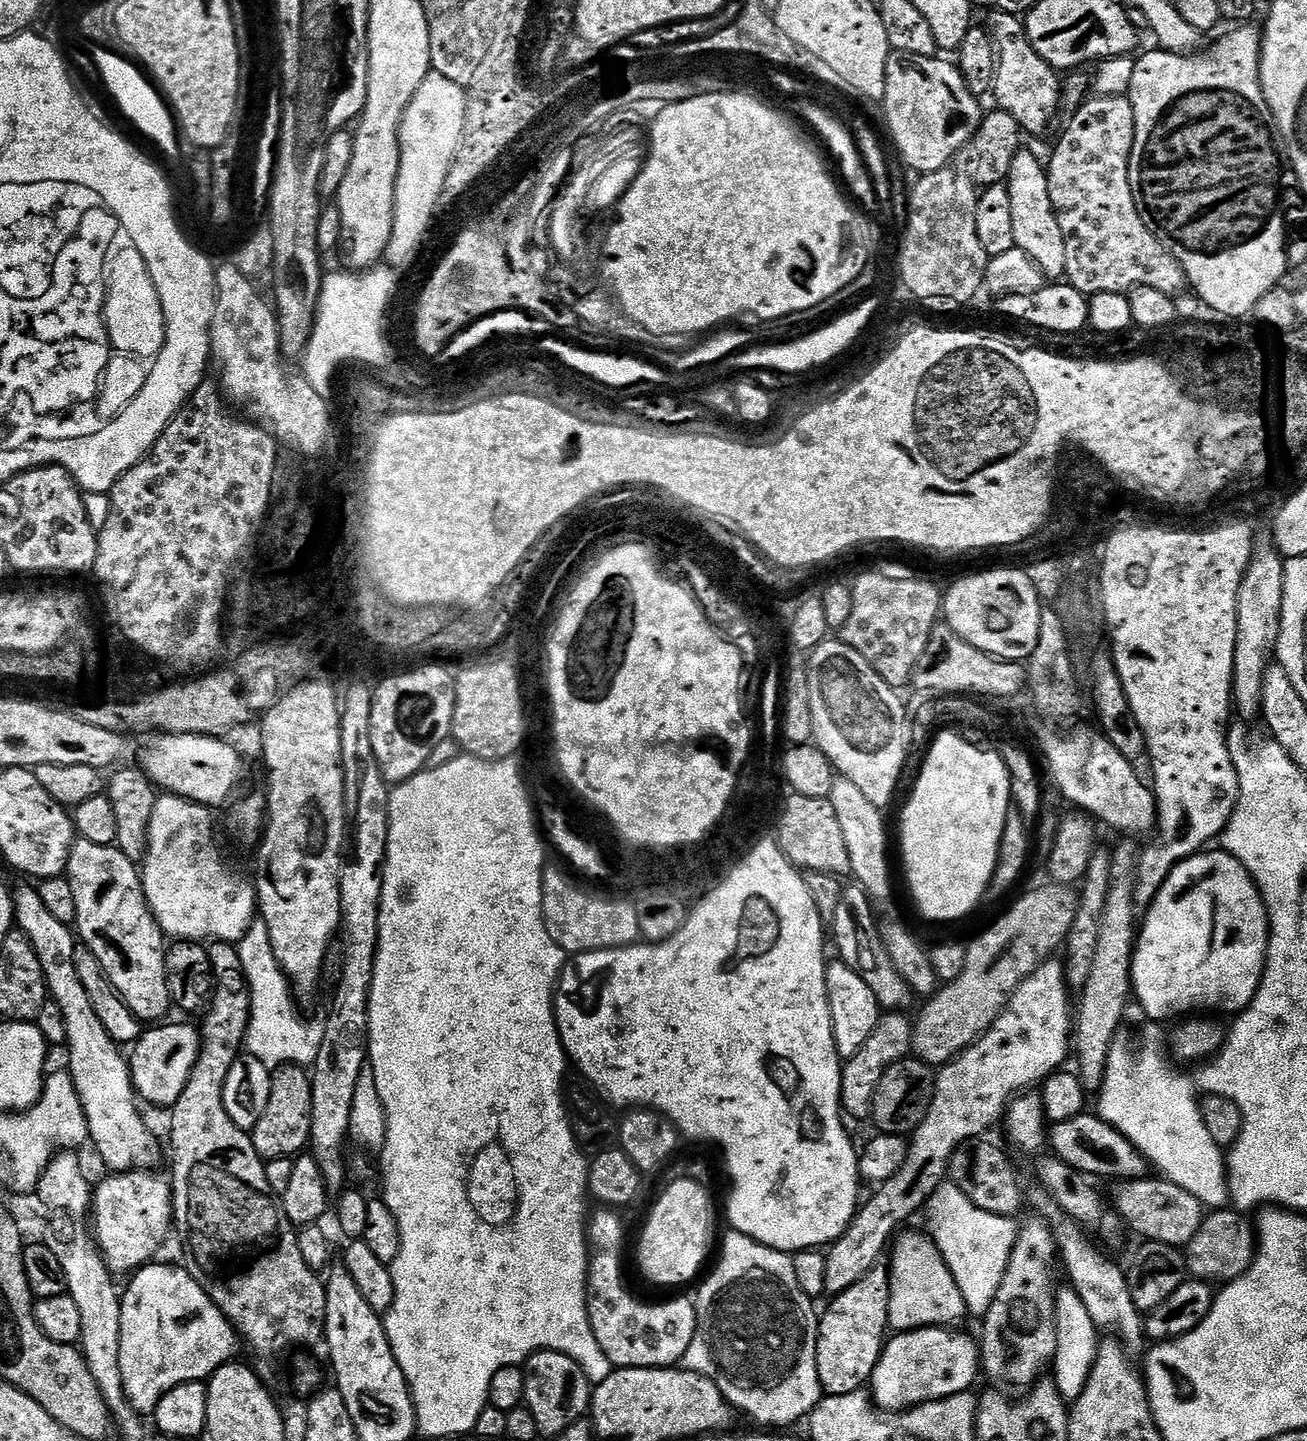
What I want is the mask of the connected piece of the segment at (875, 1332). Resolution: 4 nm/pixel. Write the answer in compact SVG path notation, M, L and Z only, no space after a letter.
M877 1266L871 1268L864 1277L850 1290L846 1290L841 1296L831 1297L829 1306L819 1317L820 1333L818 1334L818 1378L821 1389L827 1395L850 1394L861 1391L871 1381L874 1366L880 1361L880 1355L884 1350L886 1335L884 1328L889 1327L888 1307L890 1306L890 1294L892 1293L892 1278L887 1267Z

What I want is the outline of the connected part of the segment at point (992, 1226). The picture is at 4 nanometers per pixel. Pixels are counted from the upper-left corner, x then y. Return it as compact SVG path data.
M951 1182L937 1186L931 1203L936 1204L936 1222L930 1229L930 1235L936 1241L950 1274L954 1274L954 1282L958 1290L962 1290L962 1298L969 1313L973 1317L976 1315L976 1318L982 1318L990 1310L1002 1286L1014 1250L1017 1221L1011 1216L990 1214L974 1206L974 1202L962 1194L959 1186Z

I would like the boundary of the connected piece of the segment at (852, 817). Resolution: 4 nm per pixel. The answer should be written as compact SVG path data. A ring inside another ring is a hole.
M843 778L832 781L830 797L834 814L842 826L842 838L846 838L846 850L850 854L850 872L855 883L859 884L873 901L888 900L892 896L892 872L888 869L888 836L884 833L885 813L854 786L854 782Z

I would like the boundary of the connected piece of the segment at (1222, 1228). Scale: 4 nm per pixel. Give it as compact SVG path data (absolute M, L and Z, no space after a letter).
M1212 1210L1207 1213L1198 1234L1186 1246L1188 1270L1195 1279L1223 1286L1248 1272L1256 1259L1258 1237L1253 1221L1244 1216L1247 1215L1240 1210Z

